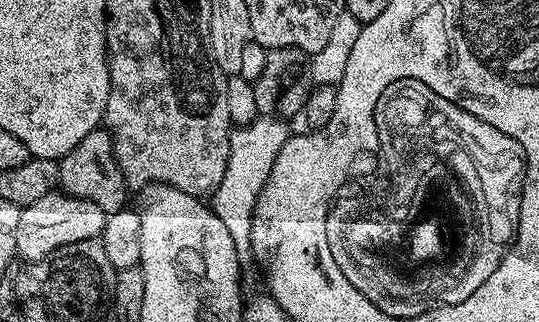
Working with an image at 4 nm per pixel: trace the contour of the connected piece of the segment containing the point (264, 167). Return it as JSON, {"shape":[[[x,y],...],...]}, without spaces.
{"shape":[[[260,116],[245,126],[237,127],[230,140],[230,156],[228,157],[226,176],[219,188],[216,189],[216,193],[210,198],[212,211],[230,232],[230,237],[234,240],[234,248],[241,260],[247,259],[252,253],[250,244],[252,213],[260,191],[269,178],[274,160],[290,137],[290,132],[286,130],[285,126],[287,125],[281,119]]]}

